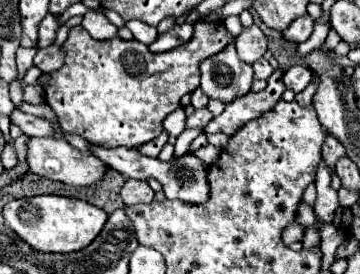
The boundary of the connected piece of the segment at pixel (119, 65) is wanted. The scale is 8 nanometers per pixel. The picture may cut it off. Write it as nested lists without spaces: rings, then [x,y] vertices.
[[[197,21],[193,37],[185,45],[159,55],[159,53],[151,53],[147,45],[135,39],[123,41],[115,37],[109,41],[97,41],[81,25],[77,25],[71,27],[67,41],[61,45],[61,51],[65,55],[61,69],[49,73],[49,79],[43,83],[45,99],[57,117],[57,125],[65,133],[75,133],[87,139],[89,143],[103,145],[103,147],[139,147],[155,139],[163,131],[161,121],[171,111],[179,109],[181,97],[199,87],[201,61],[221,53],[233,41],[235,37],[227,31],[223,21]]]

